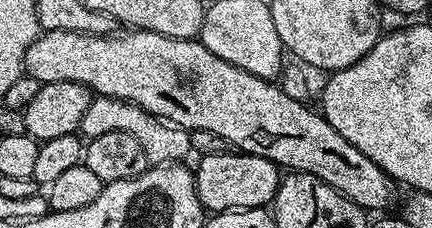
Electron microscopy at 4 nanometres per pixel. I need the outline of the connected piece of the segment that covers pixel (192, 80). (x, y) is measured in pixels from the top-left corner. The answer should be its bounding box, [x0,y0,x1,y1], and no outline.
[23,30,397,210]

